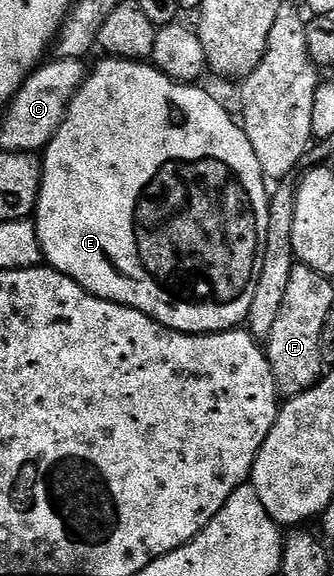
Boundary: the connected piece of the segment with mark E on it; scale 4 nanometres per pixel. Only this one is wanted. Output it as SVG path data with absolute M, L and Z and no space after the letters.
M110 56L102 60L104 62L90 67L87 79L69 104L61 128L57 128L53 140L49 140L46 150L41 154L43 175L33 221L46 265L69 276L93 296L122 306L132 306L162 326L179 330L182 334L217 334L220 330L242 327L247 321L249 304L253 304L253 292L257 292L259 266L263 263L265 228L269 228L269 186L254 155L249 136L209 91L202 90L202 85L174 82L154 64L143 60Z

